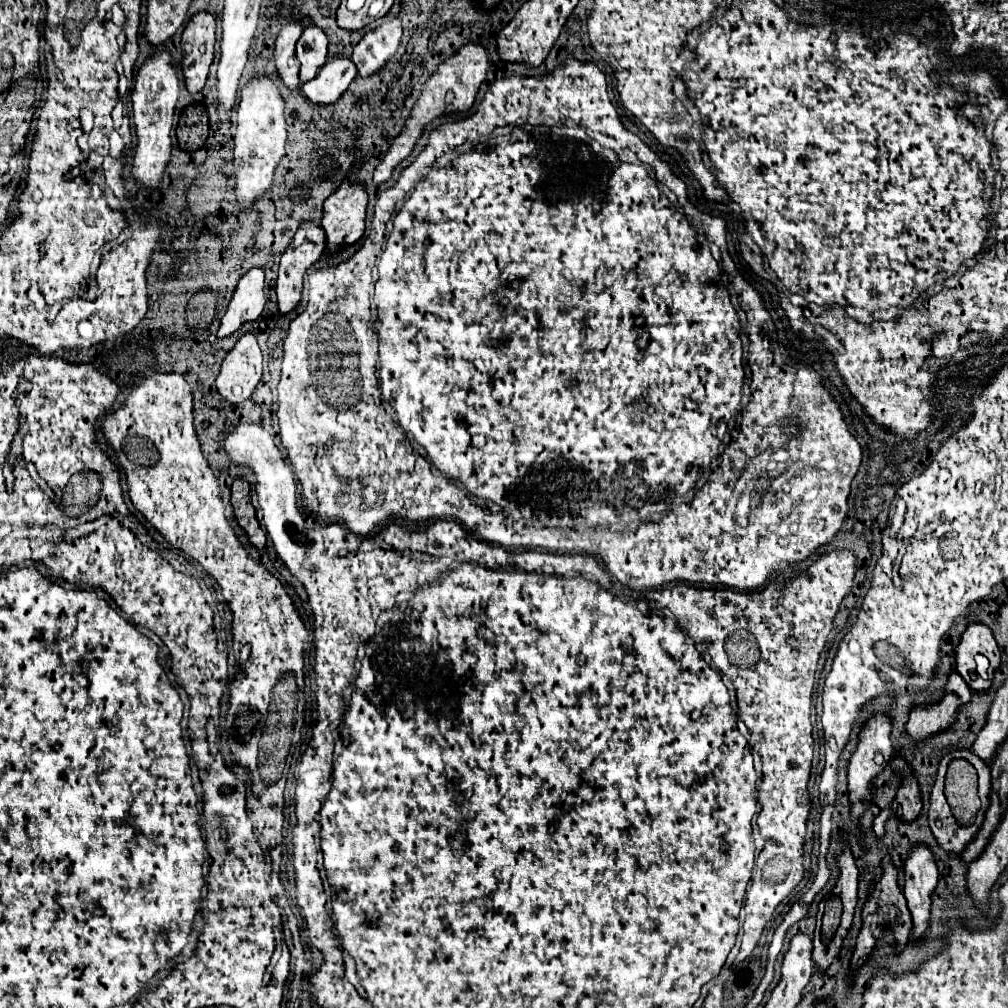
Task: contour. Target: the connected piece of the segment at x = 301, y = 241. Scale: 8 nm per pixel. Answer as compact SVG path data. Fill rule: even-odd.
M303 222L293 244L281 256L277 278L277 308L279 316L289 314L301 302L303 276L321 258L325 250L325 232L313 222Z

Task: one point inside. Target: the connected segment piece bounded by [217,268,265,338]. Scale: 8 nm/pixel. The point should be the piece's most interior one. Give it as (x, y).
(247, 303)

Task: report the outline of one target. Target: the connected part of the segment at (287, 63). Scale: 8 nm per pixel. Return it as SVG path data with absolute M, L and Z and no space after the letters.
M299 20L289 22L277 36L277 44L273 50L275 56L275 68L279 78L283 80L283 84L293 92L299 88L299 64L297 64L297 56L295 56L295 44L301 36L303 28L299 24Z

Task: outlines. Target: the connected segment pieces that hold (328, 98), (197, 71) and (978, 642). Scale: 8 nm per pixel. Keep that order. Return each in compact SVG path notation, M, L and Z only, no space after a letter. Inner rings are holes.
M335 56L321 68L317 78L301 86L301 92L313 104L321 104L321 106L335 104L355 76L357 76L357 68L351 62L351 58Z
M207 12L195 14L183 30L181 38L181 68L185 76L185 86L191 94L201 92L207 82L209 66L213 62L215 44L215 18Z
M969 624L965 634L961 636L961 642L957 646L957 672L967 682L967 686L973 692L987 692L993 686L993 672L1001 664L1001 652L997 648L997 642L993 638L993 632L985 624ZM975 654L983 654L989 658L989 678L983 680L975 672Z

